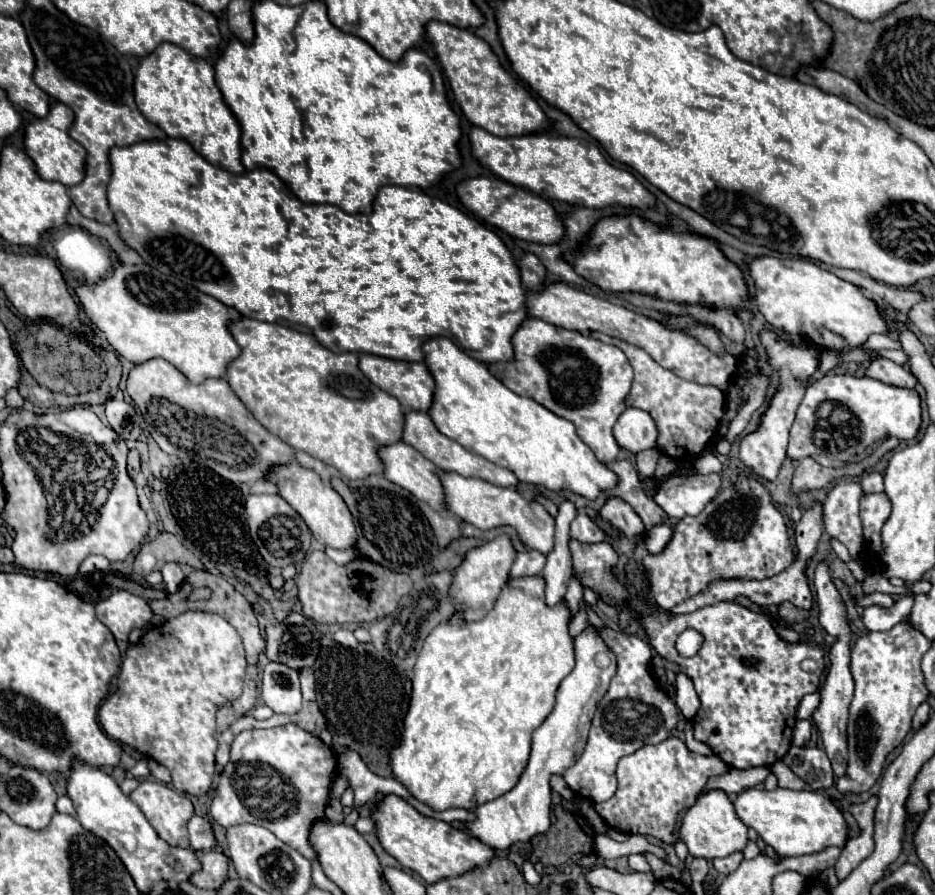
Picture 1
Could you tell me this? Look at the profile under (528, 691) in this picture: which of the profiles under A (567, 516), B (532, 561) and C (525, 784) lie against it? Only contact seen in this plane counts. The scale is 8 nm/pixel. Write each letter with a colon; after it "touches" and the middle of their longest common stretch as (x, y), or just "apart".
A: touches (544, 597)
B: touches (525, 576)
C: touches (534, 731)

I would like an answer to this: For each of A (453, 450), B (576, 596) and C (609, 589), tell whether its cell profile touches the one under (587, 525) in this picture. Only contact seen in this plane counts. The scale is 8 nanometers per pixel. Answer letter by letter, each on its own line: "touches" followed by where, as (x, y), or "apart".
A: apart
B: apart
C: touches (587, 542)

